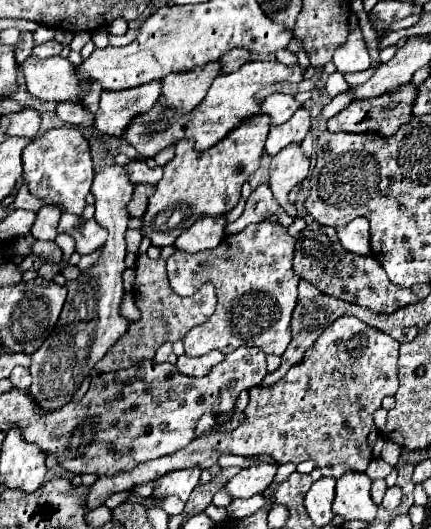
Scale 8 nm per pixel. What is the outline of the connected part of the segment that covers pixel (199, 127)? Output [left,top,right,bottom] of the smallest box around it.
[124,61,304,159]

